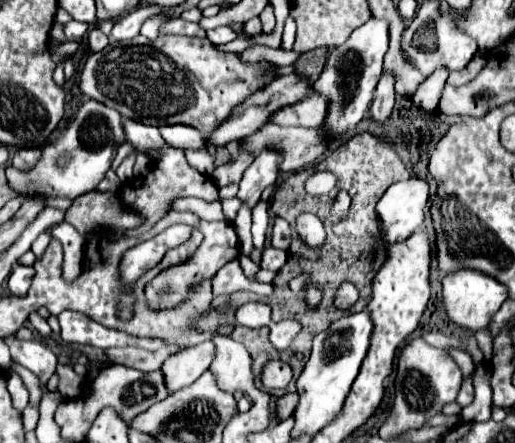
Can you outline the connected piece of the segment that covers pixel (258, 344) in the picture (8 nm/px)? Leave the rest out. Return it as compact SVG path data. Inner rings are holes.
M364 131L364 133L358 133L354 135L348 143L340 145L334 155L328 155L324 159L324 171L330 171L338 177L338 185L336 189L324 197L326 199L326 205L330 205L330 201L334 199L334 195L344 189L350 193L352 197L352 207L350 207L350 213L346 219L332 219L330 213L328 215L322 215L318 213L318 201L316 197L308 195L302 187L302 183L316 171L316 165L314 167L308 167L308 169L302 169L302 171L296 171L292 173L280 187L278 191L274 193L274 199L272 199L272 211L274 215L286 219L292 229L296 229L296 219L300 213L314 213L320 217L320 221L326 225L326 243L322 247L308 247L304 241L300 239L294 239L294 243L290 245L288 249L288 261L286 261L286 267L282 267L282 271L278 271L278 275L274 277L274 295L270 297L270 307L272 307L272 321L282 321L282 319L296 319L300 325L302 325L302 333L298 335L294 347L290 351L276 351L272 347L272 343L268 341L268 327L260 327L260 329L250 329L250 327L242 327L238 323L234 323L234 311L226 311L226 313L220 313L216 311L214 315L208 315L204 317L202 325L206 331L214 331L218 325L234 325L234 333L232 333L232 339L244 343L248 347L248 351L254 355L254 365L256 365L256 377L260 377L262 373L262 365L266 365L270 359L280 359L284 363L288 363L296 377L302 373L302 363L294 359L294 353L304 353L304 355L310 355L310 349L312 349L312 339L330 327L332 321L336 321L338 317L346 315L346 313L340 313L336 311L334 307L334 295L338 291L338 287L344 283L344 281L350 281L358 287L360 291L360 299L358 303L350 309L350 311L360 311L364 309L370 299L372 299L372 279L376 277L376 273L380 271L380 267L384 265L384 261L388 259L388 249L386 249L386 241L382 237L382 231L380 231L380 225L378 225L378 217L376 217L376 203L380 201L380 197L384 195L384 191L396 183L396 181L402 181L402 179L408 179L410 177L410 171L406 169L406 165L402 163L402 159L398 157L398 153L394 151L394 143L390 141L384 141L384 139L378 139L376 135ZM300 273L310 273L312 275L312 283L324 293L324 299L320 301L320 305L312 311L308 305L302 303L302 297L294 297L290 295L288 291L288 281L294 279L296 275Z

